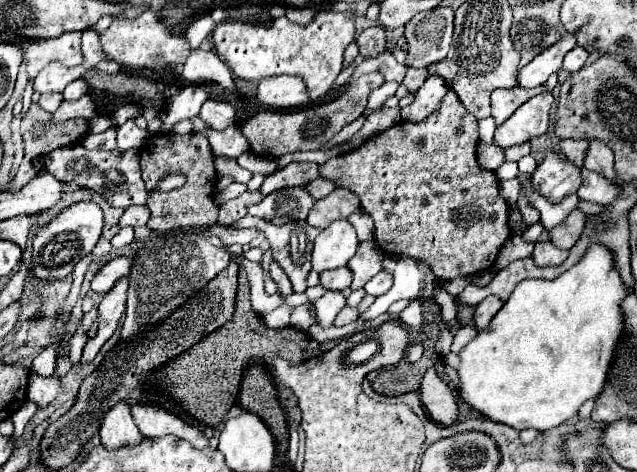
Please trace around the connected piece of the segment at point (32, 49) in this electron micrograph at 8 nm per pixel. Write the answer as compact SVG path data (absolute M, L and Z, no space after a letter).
M63 33L61 37L37 41L27 47L23 47L23 63L27 65L29 77L37 77L37 73L49 65L51 61L63 63L67 67L81 65L83 53L81 53L81 33Z

